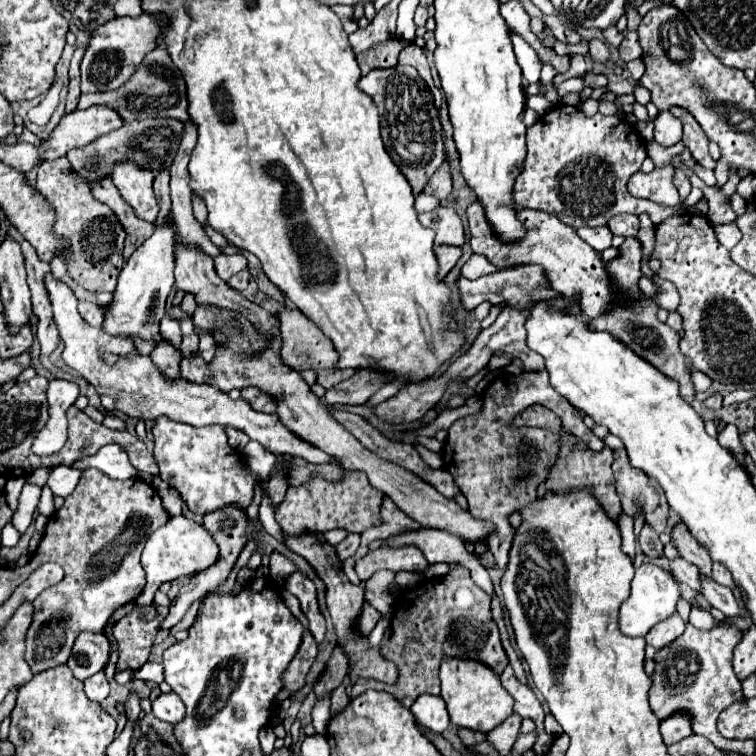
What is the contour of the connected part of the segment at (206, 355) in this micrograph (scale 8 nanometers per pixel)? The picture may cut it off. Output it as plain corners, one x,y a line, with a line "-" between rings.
196,328
195,332
199,337
199,349
198,354
204,359
205,362
210,364
214,358
216,347
212,334
206,333
200,328

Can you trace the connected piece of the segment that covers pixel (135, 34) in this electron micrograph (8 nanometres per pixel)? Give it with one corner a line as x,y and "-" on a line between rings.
145,12
139,18
113,18
99,26
93,32
87,52
81,60
81,94
113,92
121,88
121,84
129,82
129,76
133,76
145,54
157,48
157,36
163,32
165,24
165,14

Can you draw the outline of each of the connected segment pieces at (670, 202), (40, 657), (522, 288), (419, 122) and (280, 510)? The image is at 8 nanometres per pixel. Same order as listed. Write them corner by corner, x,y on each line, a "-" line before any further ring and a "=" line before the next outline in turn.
671,164
655,168
653,172
635,172
629,178
629,192
639,198
649,198
653,202
665,204
665,206
675,206
679,204
679,194
673,184
673,172
675,168
=
95,468
83,470
77,488
65,498
65,504
49,516
45,534
31,558
33,566
39,566
41,562
59,562
65,570
65,578
59,584
43,590
33,602
35,614
27,632
25,652
25,660
31,666
33,674
47,670
49,666
65,664
71,654
73,640
79,636
79,632
103,632
111,614
121,604
133,602
141,594
145,586
145,572
139,564
143,544
149,534
163,526
167,520
169,514
165,512
157,490
145,480
113,480
=
521,266
521,268
511,268
511,270
499,270
487,276
481,276
477,280
467,280
463,276
459,276
457,280
457,288
459,288
459,298
461,298
461,306
471,312
475,306
479,306
481,302
491,302
491,304
511,304
511,306
527,306
533,300
545,300
545,298
553,298
557,292
553,292
553,288
547,284
547,278
543,274
543,268
539,266
=
411,66
377,68
367,76
361,76
357,88
361,88
375,100
381,118
381,138
387,154
399,166
401,174
407,176
407,182
413,188
413,196
419,196
433,172
447,158
443,148
443,130
431,90
427,88
419,72
=
343,470
341,480
325,480
317,476
297,488
289,488
285,500
275,510
275,520
285,534
297,536
301,532
323,532
333,528
347,528
349,532
363,532
369,526
375,526
379,520
379,508
383,502
383,492
373,488
361,470

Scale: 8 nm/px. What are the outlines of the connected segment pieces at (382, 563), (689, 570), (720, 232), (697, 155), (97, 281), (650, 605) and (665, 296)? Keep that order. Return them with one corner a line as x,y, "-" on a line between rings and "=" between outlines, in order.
401,546
401,548
379,548
375,552
369,552
361,560
357,560
357,576
359,580
367,580
377,570
409,570
409,572
423,572
427,568
427,560
423,552
417,546
=
671,558
669,560
669,572
681,582
681,584
689,584
693,590
701,592
701,586
699,586
699,568
689,564
687,560
683,558
=
713,224
713,228
715,228
715,232
717,232
719,242
721,242
727,250
731,250
733,246
739,244
739,240
741,240
741,230
739,230
735,224
=
673,106
669,112
683,122
683,144
691,150
693,158
695,158
701,166
713,170
713,168
715,168
715,160
713,160
713,158
709,156
709,152
707,152
709,140
707,140
705,132
701,130
701,126
697,124
697,120
695,120
685,108
=
59,158
53,162
43,162
37,170
37,184
35,190
45,196
57,220
53,222
53,232
63,240
69,240
69,250
65,252
63,262
67,274
89,292
113,292
117,284
117,274
123,268
123,242
125,242
125,228
117,216
113,216
111,208
105,208
99,200
93,198
89,184
81,174
69,168
67,158
=
641,564
635,570
635,578
631,582
631,596
621,604
619,610
619,628
627,636
645,636
653,626
657,626
661,620
667,620
677,612
677,602
681,598
679,582
673,580
669,572
655,564
=
653,278
653,282
661,288
661,294
657,296
657,302
661,308
669,310
669,312
675,312
677,306
679,306
679,292
677,288
669,282
669,280
661,280
661,278

